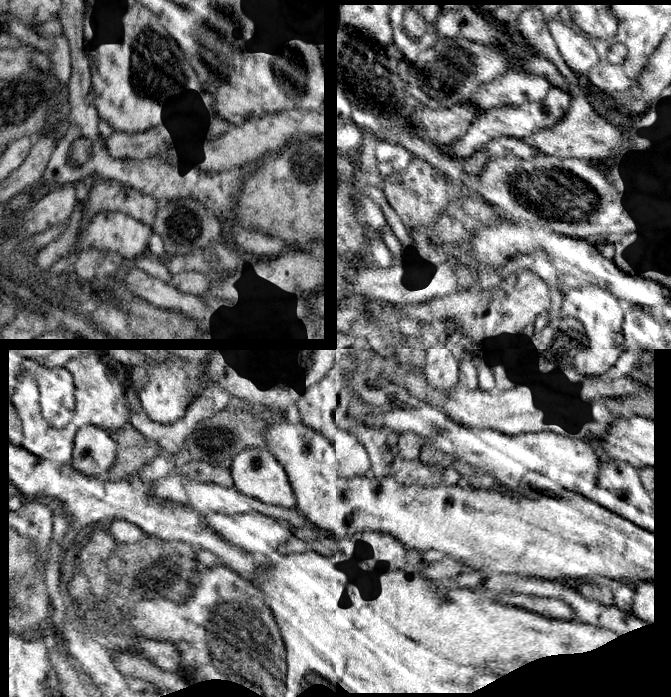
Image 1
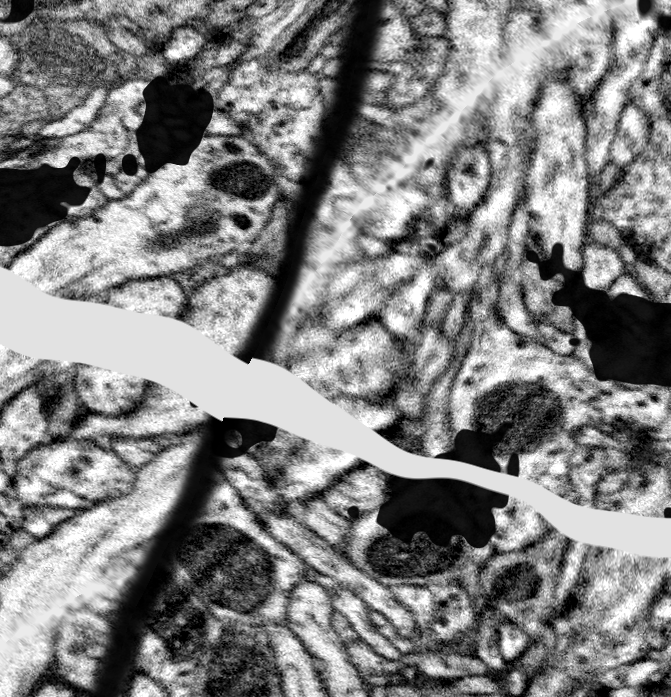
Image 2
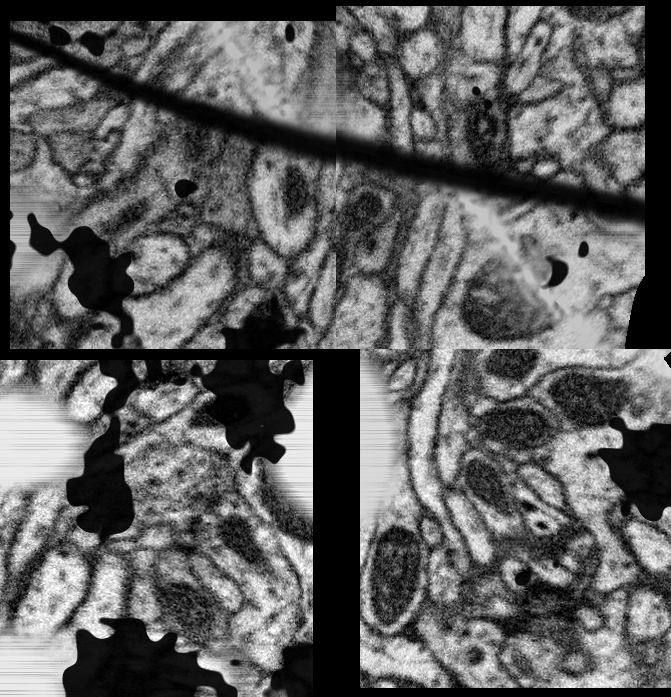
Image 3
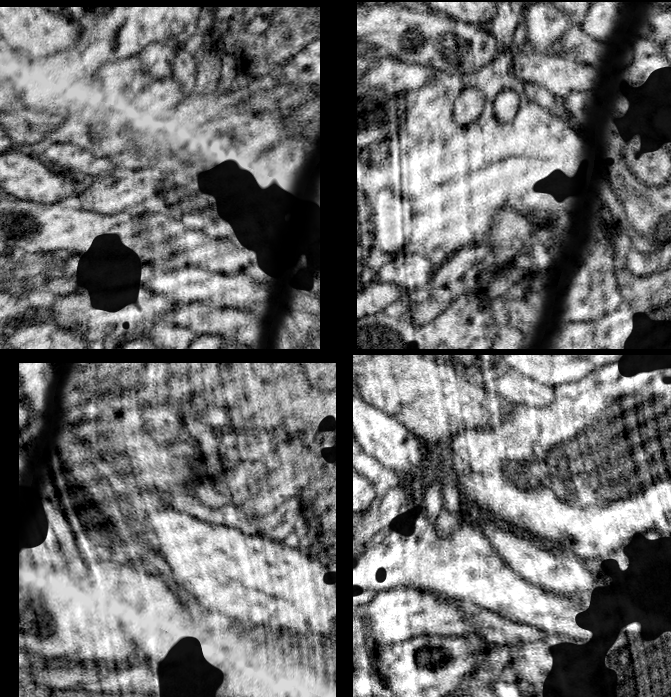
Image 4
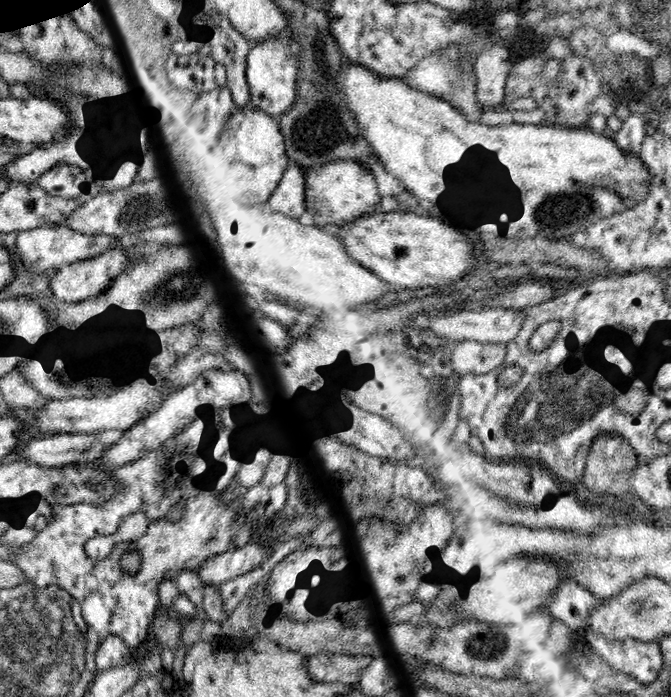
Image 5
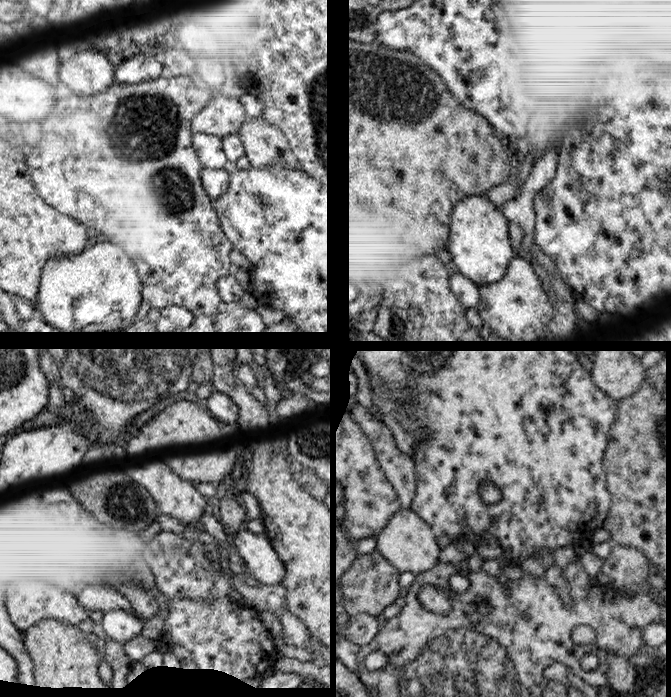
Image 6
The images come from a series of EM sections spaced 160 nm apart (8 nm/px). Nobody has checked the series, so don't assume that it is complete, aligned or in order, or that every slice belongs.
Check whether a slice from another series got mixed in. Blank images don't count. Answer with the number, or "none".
6

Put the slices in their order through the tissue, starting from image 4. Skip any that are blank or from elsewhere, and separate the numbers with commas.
4, 5, 2, 3, 1

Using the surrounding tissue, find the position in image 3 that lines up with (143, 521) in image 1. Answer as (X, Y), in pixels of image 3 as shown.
(120, 134)

